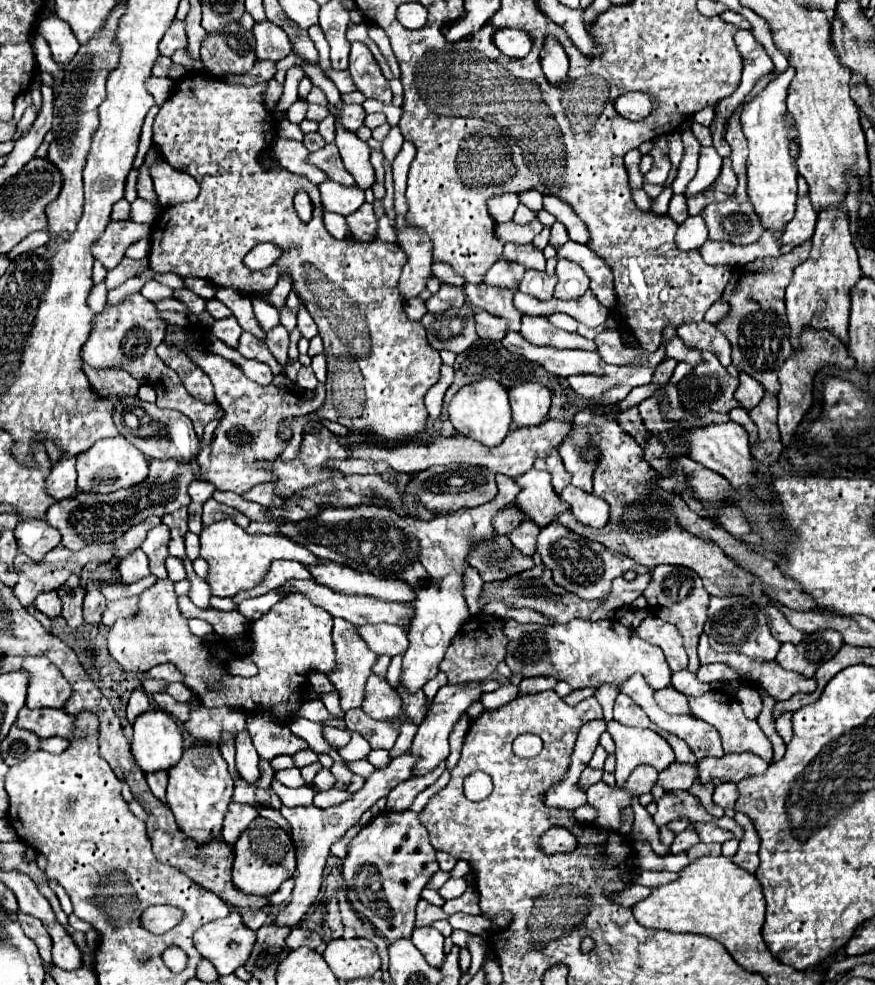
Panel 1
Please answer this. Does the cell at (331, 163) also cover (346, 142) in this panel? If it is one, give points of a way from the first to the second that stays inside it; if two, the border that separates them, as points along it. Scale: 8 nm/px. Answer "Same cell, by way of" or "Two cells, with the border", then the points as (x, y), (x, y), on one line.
Two cells, with the border (335, 142), (344, 167), (354, 178), (355, 184)

